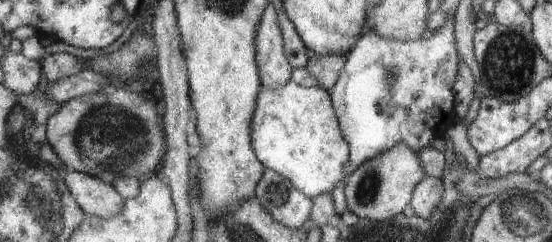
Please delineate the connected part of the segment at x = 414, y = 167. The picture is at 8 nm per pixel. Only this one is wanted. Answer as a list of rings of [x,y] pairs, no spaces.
[[[406,144],[392,146],[390,150],[380,152],[380,156],[370,158],[362,166],[358,166],[345,181],[342,191],[347,202],[347,208],[356,216],[366,221],[391,221],[394,216],[402,215],[404,208],[410,202],[412,190],[420,180],[425,178],[420,166],[417,152],[412,152]]]

